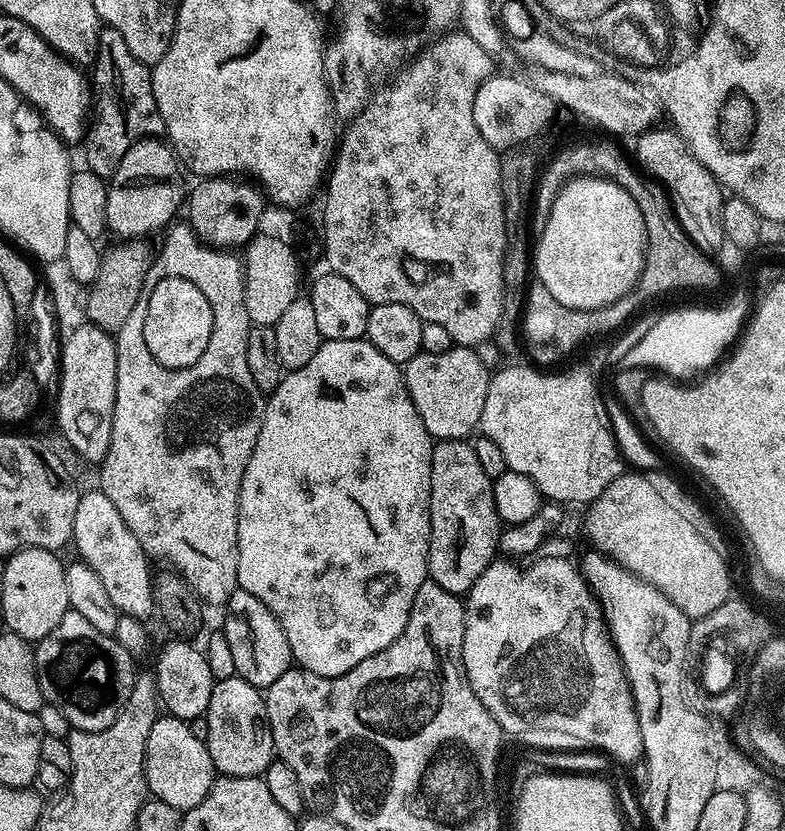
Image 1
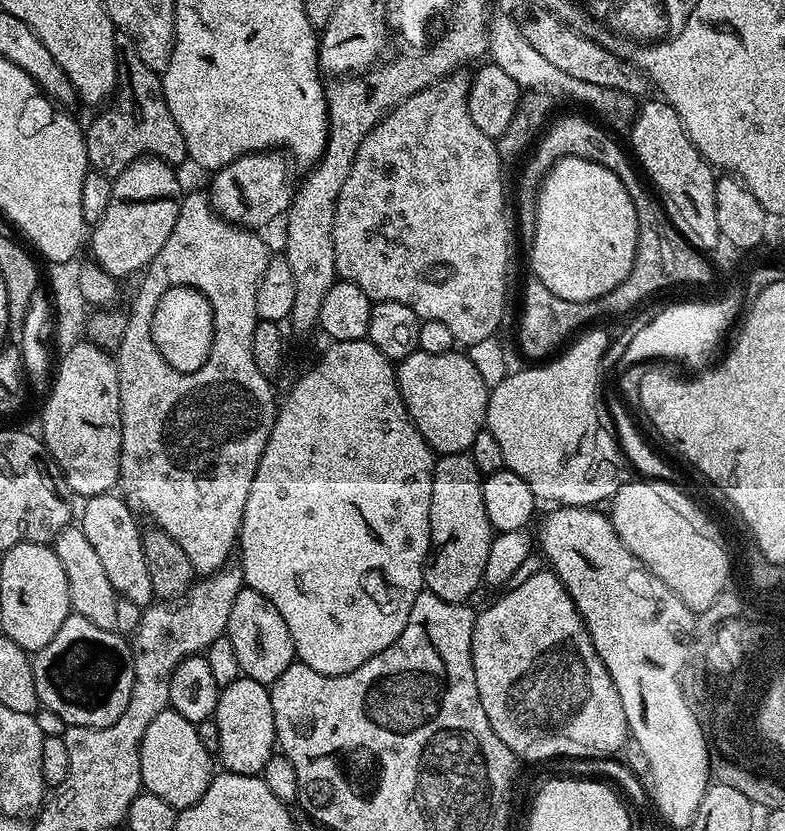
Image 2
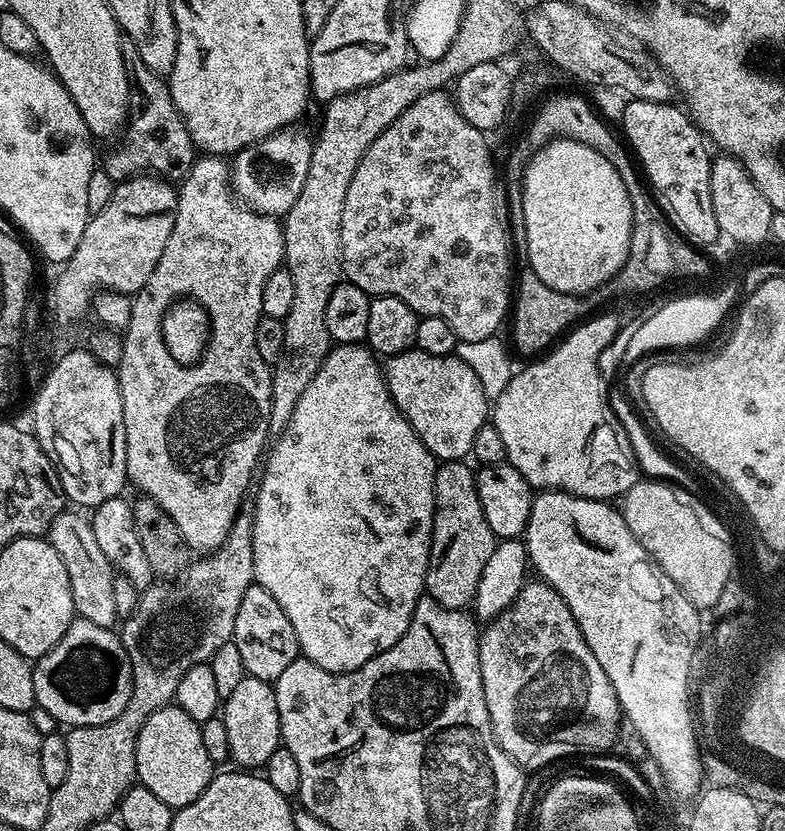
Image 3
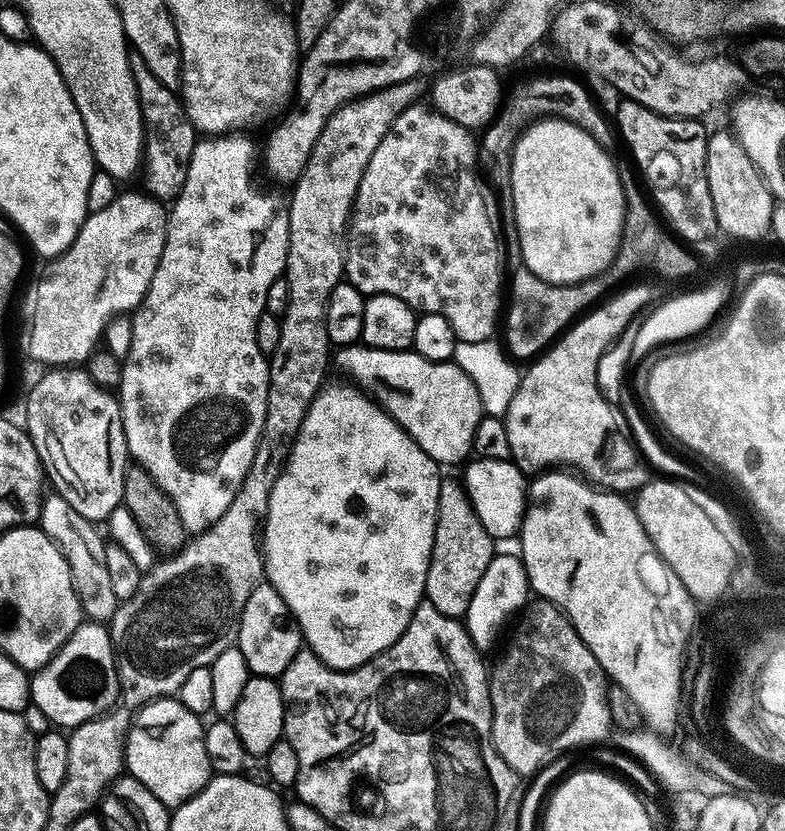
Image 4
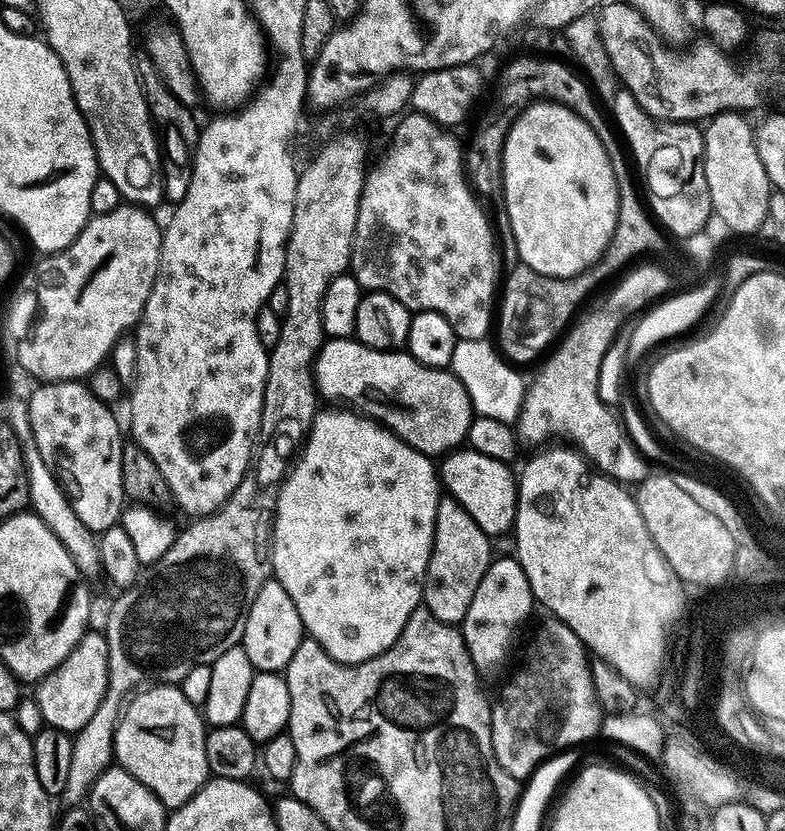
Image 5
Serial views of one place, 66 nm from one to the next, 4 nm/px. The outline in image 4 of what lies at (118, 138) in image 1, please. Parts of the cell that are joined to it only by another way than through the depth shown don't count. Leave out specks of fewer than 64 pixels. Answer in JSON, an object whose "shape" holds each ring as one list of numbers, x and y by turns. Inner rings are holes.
{"shape":[[129,51,128,61,138,90,140,112,144,115,142,176,144,172,145,186,143,187,157,200,171,202,175,200,186,182,186,170,194,154,198,133,192,121,188,119,188,113,184,111,181,97,173,89,158,82,154,74,150,74,150,66,142,62,142,54]]}

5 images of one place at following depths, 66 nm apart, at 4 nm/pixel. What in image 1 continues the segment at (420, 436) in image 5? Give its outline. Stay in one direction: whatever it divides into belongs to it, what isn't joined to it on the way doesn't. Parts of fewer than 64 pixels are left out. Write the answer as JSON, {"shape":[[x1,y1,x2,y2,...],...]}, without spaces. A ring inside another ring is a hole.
{"shape":[[453,346,446,350,446,354,430,354,422,350,410,358,408,364,403,365,402,371,408,396,414,402,433,441,468,440,479,429,490,368,482,362,475,347]]}

